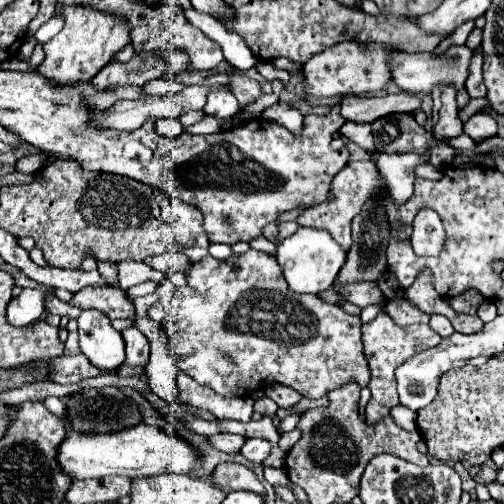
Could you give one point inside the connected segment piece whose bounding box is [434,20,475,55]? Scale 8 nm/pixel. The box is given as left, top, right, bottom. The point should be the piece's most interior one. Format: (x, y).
(459, 37)

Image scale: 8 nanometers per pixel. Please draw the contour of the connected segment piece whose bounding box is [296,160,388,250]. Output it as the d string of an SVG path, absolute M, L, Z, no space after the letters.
M364 160L364 162L350 162L346 168L342 168L340 172L334 177L332 181L332 196L334 200L328 200L316 208L308 208L304 210L296 222L300 226L312 226L312 228L320 228L320 230L328 230L332 234L332 238L344 246L344 250L350 248L352 240L350 240L350 224L352 224L352 218L362 210L364 202L374 196L374 194L380 194L388 190L388 186L384 184L384 178L382 174L378 172L376 164L372 160Z

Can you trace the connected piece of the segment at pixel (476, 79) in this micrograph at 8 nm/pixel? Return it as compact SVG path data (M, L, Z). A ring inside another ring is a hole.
M480 48L474 50L474 56L472 56L472 68L470 68L470 74L468 74L468 80L466 80L466 88L468 88L468 94L470 98L484 98L486 96L486 88L484 88L484 80L482 80L482 52Z

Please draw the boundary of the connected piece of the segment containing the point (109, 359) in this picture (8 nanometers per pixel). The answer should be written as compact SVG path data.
M82 310L78 318L78 336L82 354L100 370L116 370L126 360L122 334L110 324L110 318L96 310Z

